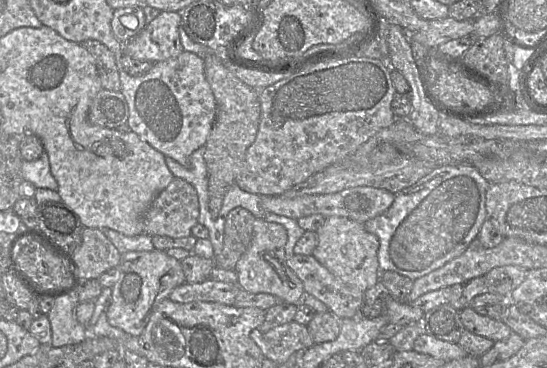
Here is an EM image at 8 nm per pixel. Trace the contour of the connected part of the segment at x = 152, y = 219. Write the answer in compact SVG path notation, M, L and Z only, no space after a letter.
M174 177L145 213L143 234L172 238L192 236L192 228L199 224L199 214L196 189L187 181Z

